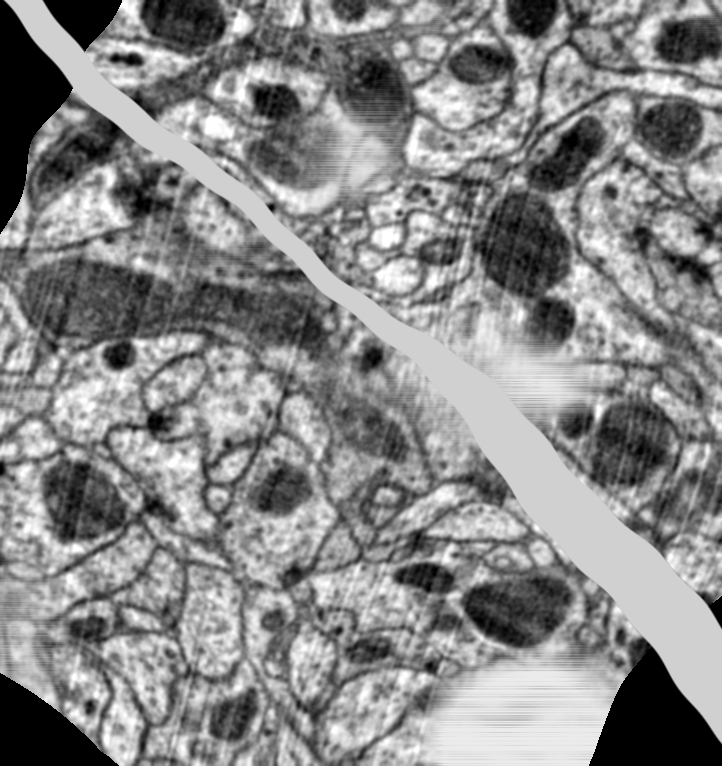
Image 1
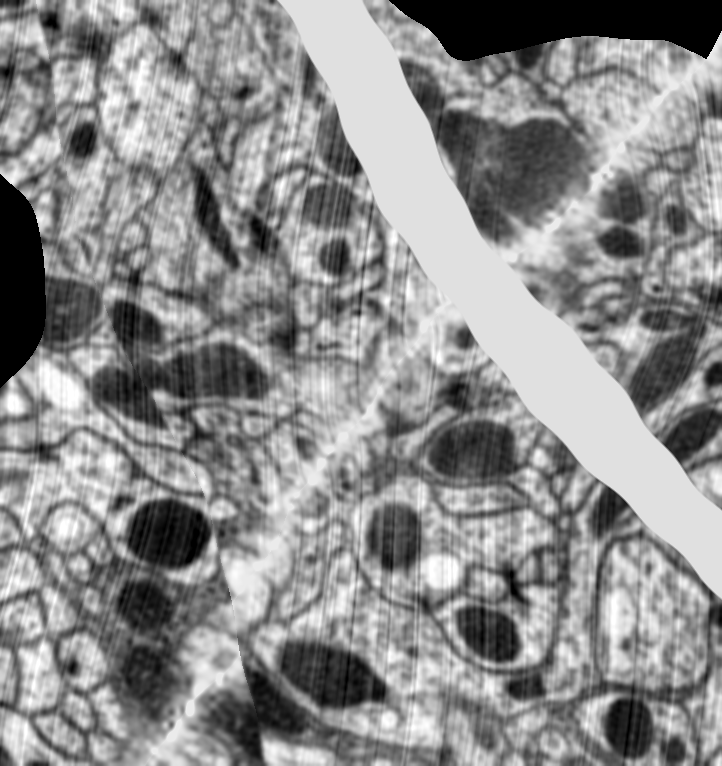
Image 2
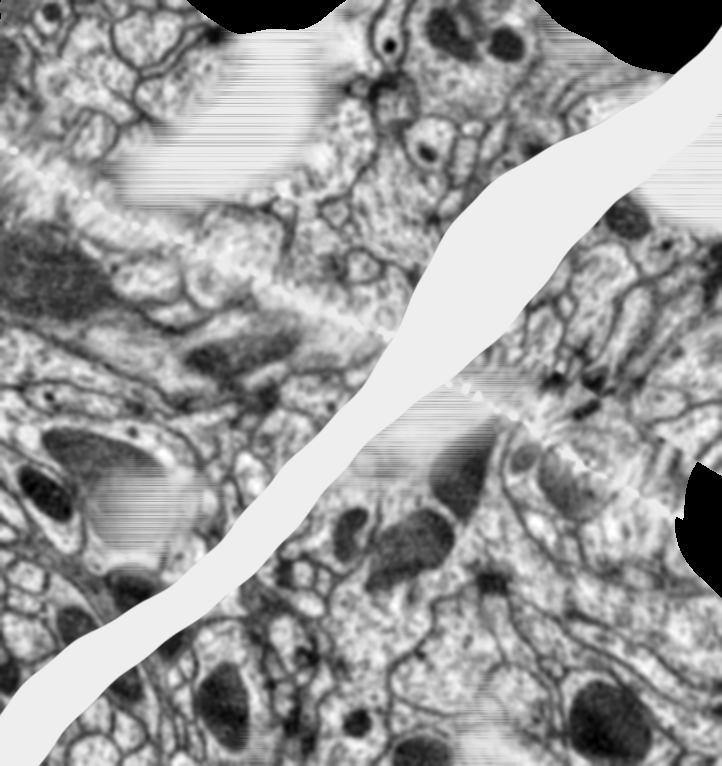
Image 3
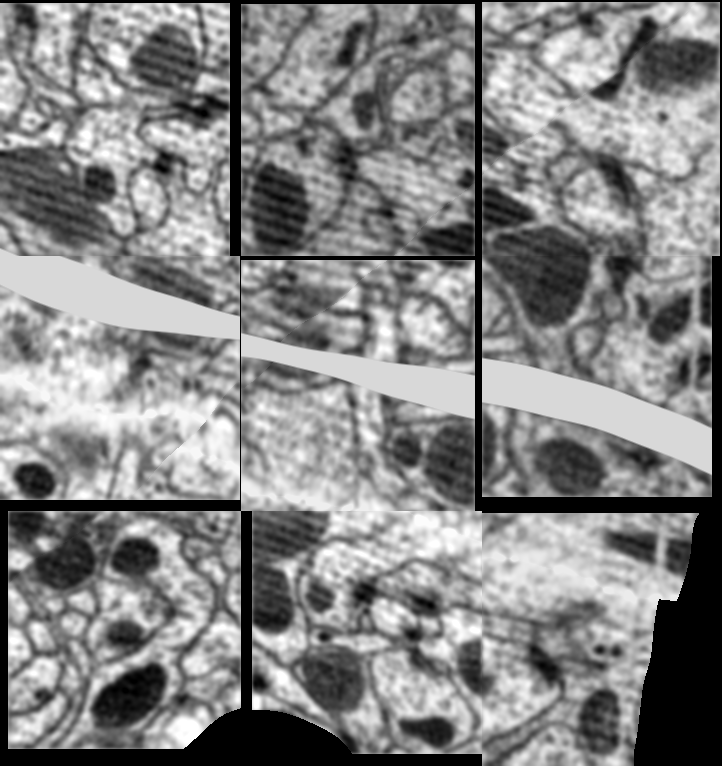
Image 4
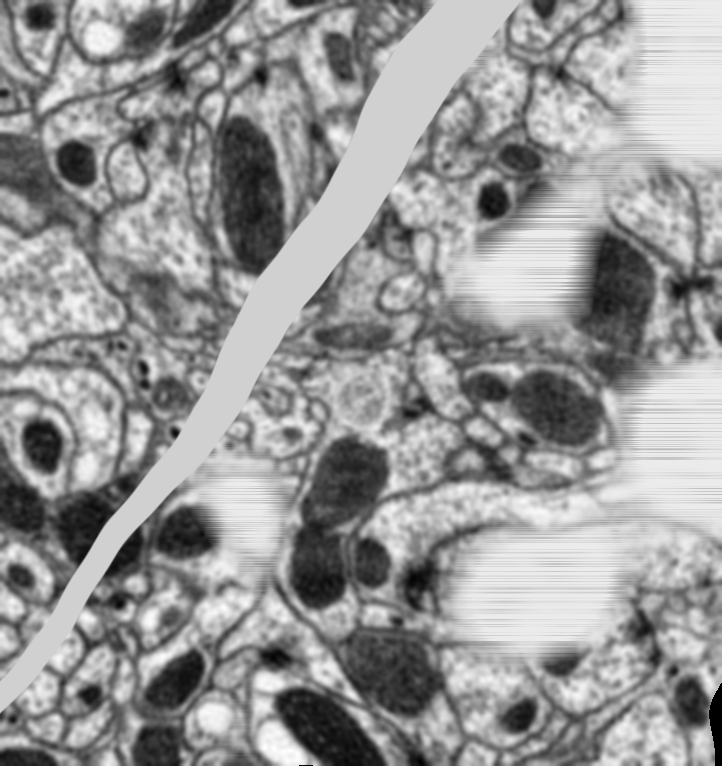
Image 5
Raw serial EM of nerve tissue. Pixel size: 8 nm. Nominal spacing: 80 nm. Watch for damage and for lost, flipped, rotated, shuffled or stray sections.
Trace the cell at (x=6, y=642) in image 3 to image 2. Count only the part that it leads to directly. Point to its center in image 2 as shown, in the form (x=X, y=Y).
(x=39, y=691)

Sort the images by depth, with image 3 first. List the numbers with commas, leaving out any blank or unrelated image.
3, 1, 4, 5, 2

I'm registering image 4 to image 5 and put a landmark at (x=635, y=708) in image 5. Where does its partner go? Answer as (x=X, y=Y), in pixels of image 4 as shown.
(x=541, y=735)

